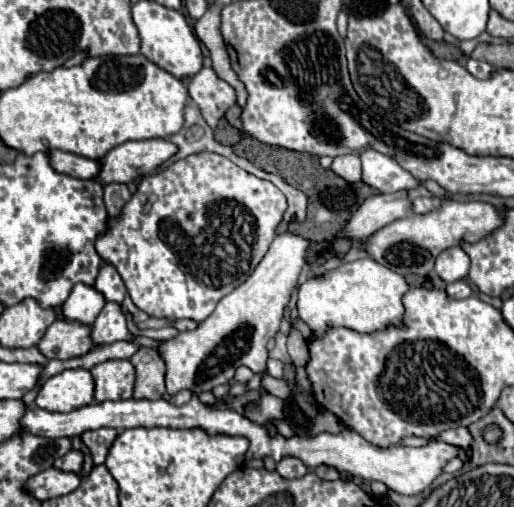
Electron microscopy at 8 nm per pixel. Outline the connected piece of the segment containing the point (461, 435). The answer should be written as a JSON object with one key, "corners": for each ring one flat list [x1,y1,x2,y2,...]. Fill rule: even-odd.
{"corners":[[458,427,458,429,448,429,436,437,430,437,430,439,438,439,438,441,444,441,448,445,454,445,454,447,460,447,460,449,466,449,470,447,472,443,472,435,468,433,466,427]]}

